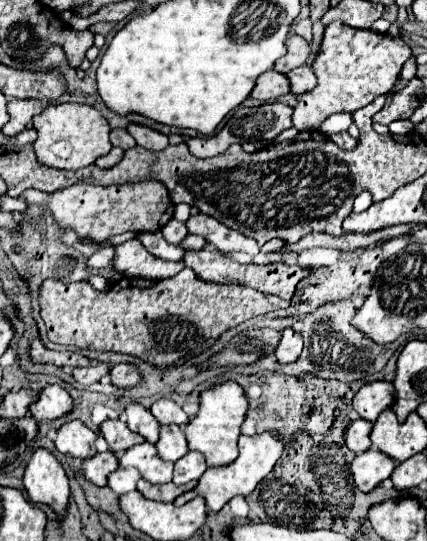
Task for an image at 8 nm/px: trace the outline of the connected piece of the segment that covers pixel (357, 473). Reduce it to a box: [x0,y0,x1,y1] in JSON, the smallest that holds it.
[350,448,396,492]

